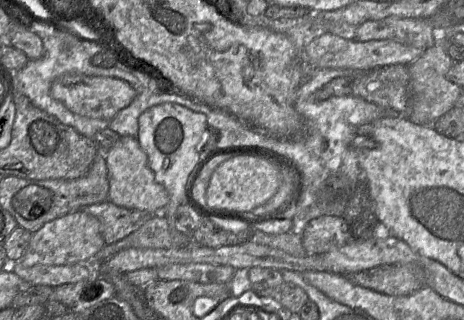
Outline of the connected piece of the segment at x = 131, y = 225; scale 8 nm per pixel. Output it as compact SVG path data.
M109 200L79 210L84 210L100 221L107 245L127 237L155 216L153 212L121 207Z

